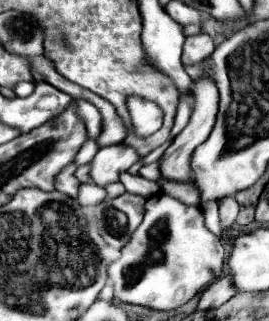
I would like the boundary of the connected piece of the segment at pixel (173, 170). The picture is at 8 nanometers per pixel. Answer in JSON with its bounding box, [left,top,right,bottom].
[159,80,219,182]

